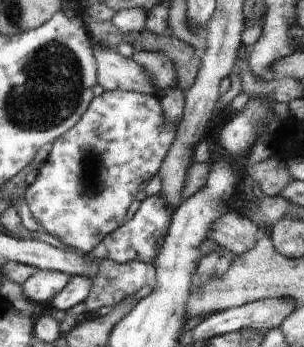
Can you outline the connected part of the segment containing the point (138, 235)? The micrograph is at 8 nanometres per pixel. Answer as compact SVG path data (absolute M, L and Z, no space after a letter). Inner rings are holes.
M160 193L146 197L141 201L138 210L131 220L125 221L117 230L107 234L107 236L105 236L89 254L85 254L85 256L87 256L89 260L96 260L98 262L103 259L109 259L119 264L141 261L151 265L155 262L161 250L163 238L167 236L172 214L173 210L171 210L169 206L166 206L166 202Z

